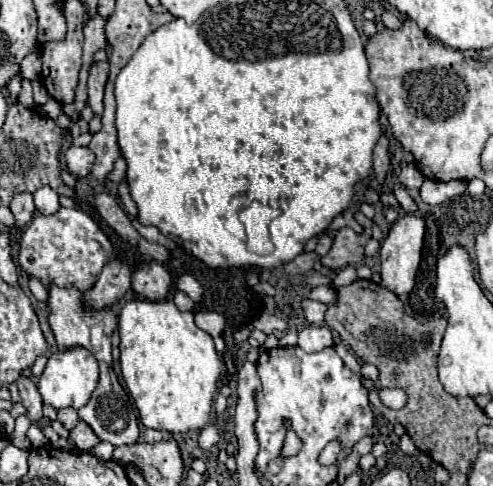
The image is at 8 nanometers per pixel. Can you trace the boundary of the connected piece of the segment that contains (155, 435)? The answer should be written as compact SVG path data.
M146 430L144 436L142 436L142 440L146 444L158 444L158 442L166 442L170 438L172 438L170 432L158 432L158 430Z

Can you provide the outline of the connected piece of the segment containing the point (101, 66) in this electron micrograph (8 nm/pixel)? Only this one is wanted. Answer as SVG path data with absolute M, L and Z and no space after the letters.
M94 62L88 78L88 104L98 116L102 116L102 96L106 80L108 80L108 62Z

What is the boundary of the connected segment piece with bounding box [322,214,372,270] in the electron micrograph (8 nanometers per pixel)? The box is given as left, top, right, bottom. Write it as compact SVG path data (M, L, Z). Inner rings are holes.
M356 214L356 222L364 226L364 234L358 236L352 228L344 226L336 232L334 244L326 256L322 256L322 264L332 270L340 270L346 266L358 266L364 260L364 246L372 238L372 220L364 214Z

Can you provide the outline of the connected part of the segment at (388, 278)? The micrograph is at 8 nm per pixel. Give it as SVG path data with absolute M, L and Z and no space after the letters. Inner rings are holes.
M404 214L392 224L390 232L383 239L384 242L382 242L380 248L380 260L382 260L382 264L380 264L380 284L384 288L392 290L394 294L406 294L414 288L414 280L416 280L416 272L418 272L424 248L425 230L425 222L420 216Z

